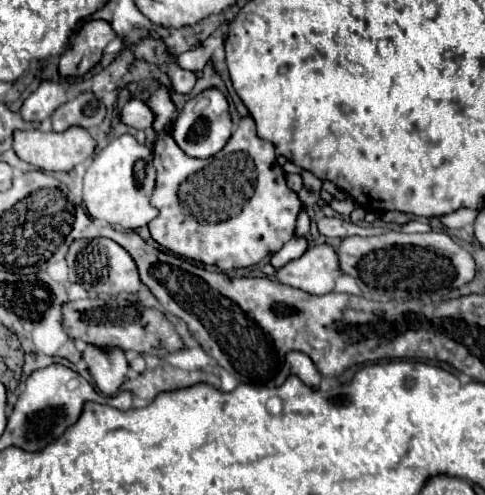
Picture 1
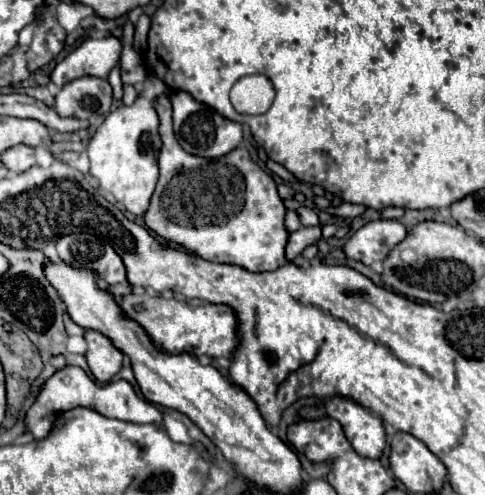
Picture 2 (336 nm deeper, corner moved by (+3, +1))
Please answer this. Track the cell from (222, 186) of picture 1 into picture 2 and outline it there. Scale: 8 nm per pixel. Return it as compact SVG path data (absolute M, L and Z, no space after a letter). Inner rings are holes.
M160 96L156 100L156 112L160 118L160 138L162 138L162 148L158 156L160 178L150 200L150 208L144 214L146 226L154 230L158 236L176 242L210 262L236 264L250 272L276 270L284 266L286 264L284 248L288 242L288 230L284 228L286 208L278 196L276 182L272 180L272 176L252 162L244 146L228 152L228 156L220 156L220 160L200 160L198 156L184 152L178 140L174 138L172 104L168 96Z

